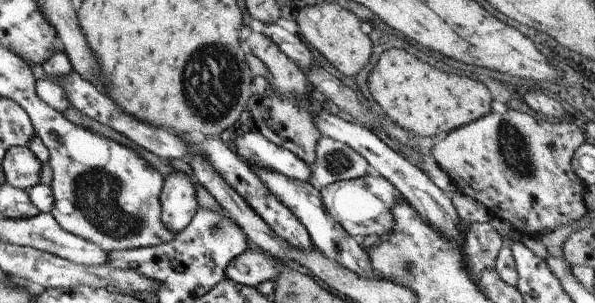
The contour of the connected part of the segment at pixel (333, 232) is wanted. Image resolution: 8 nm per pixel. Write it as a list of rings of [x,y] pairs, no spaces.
[[[251,167],[251,171],[255,173],[255,177],[263,183],[263,187],[277,199],[277,201],[289,209],[293,213],[293,217],[301,223],[301,225],[307,230],[309,239],[312,246],[325,257],[325,259],[331,259],[339,265],[343,265],[343,269],[347,269],[349,273],[355,273],[357,277],[363,277],[363,279],[375,279],[379,281],[382,279],[371,269],[369,265],[369,257],[367,257],[366,251],[360,246],[357,238],[351,237],[331,215],[325,209],[324,204],[321,201],[320,191],[311,187],[309,182],[299,181],[297,179],[291,179],[277,173],[277,171],[271,171],[271,169],[263,169],[263,167]]]

